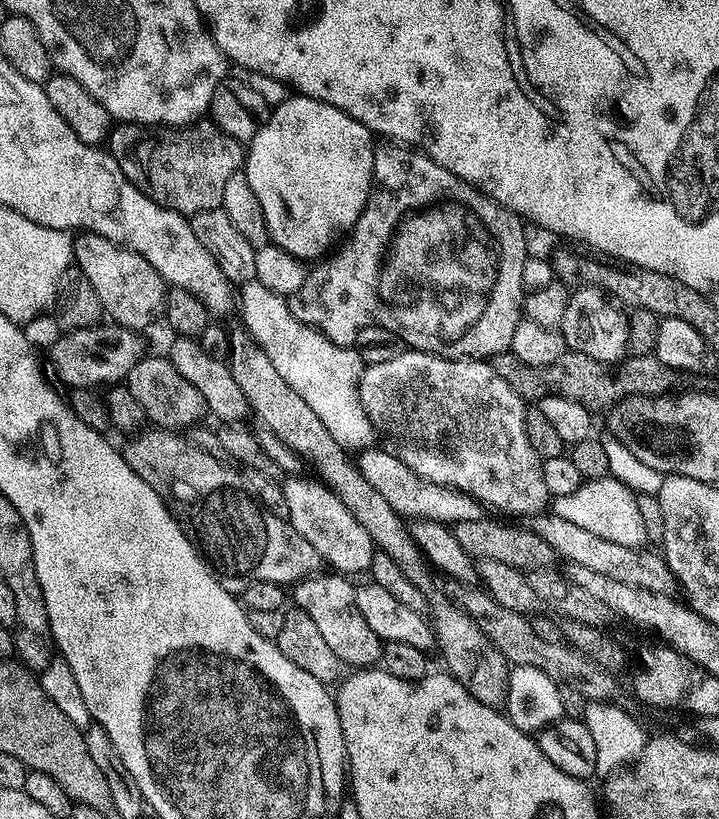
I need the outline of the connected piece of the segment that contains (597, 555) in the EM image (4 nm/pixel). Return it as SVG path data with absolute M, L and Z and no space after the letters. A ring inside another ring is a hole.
M537 514L531 517L530 527L539 536L546 538L546 542L550 542L557 557L568 560L569 565L586 566L586 570L594 570L594 574L606 574L606 578L626 582L626 586L631 588L641 588L651 592L673 591L672 570L659 551L648 552L649 550L630 546L618 546L618 542L606 542L606 538L598 538L596 534L590 534L590 530L582 530L580 526L574 526L574 522L566 522L566 518L558 518L554 514Z

